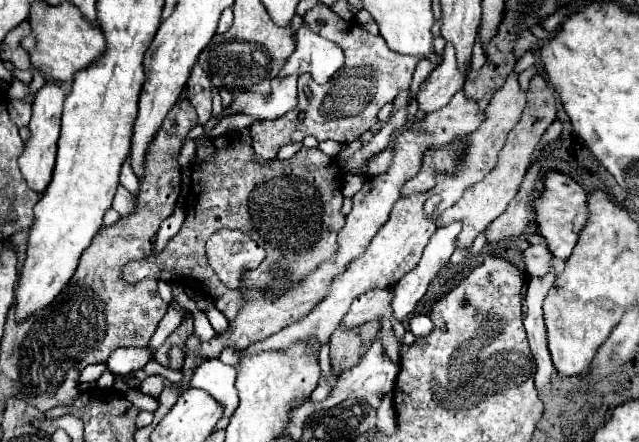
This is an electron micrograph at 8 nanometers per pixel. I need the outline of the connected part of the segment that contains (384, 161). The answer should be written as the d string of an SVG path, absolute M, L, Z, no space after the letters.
M386 149L382 153L378 153L372 161L370 161L370 169L368 169L368 177L376 177L380 173L384 173L388 167L390 167L390 161L392 161L392 151Z

